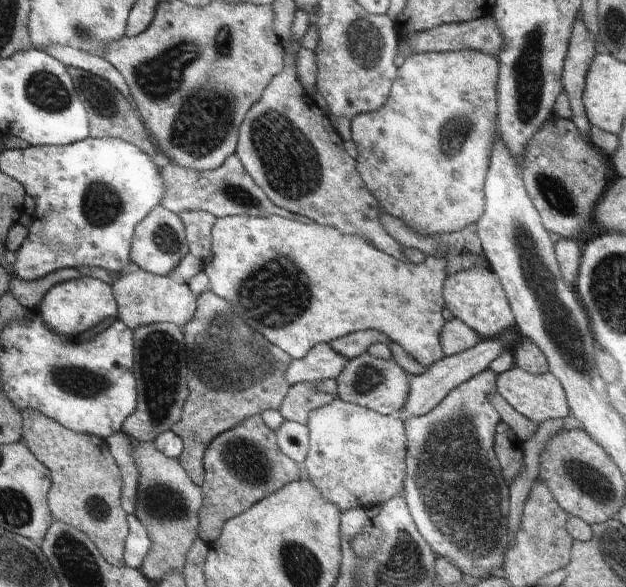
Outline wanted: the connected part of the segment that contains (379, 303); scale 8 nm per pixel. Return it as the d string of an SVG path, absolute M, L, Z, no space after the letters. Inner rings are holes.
M248 215L225 216L218 218L212 227L212 248L209 261L203 264L203 271L209 278L209 287L219 297L226 299L231 303L232 310L238 316L252 327L255 331L259 331L261 335L265 335L269 342L280 347L285 353L288 353L293 360L303 359L309 350L318 343L329 344L330 341L345 337L350 333L377 330L385 334L390 340L398 343L417 363L428 368L436 361L445 357L440 340L440 333L446 320L441 314L444 305L444 297L442 294L443 284L446 278L446 261L442 257L426 256L425 261L420 264L413 262L405 263L400 259L395 259L379 251L371 242L359 236L348 236L342 234L337 228L331 226L322 226L317 222L312 225L281 218L278 215L270 215L263 217L255 217Z

